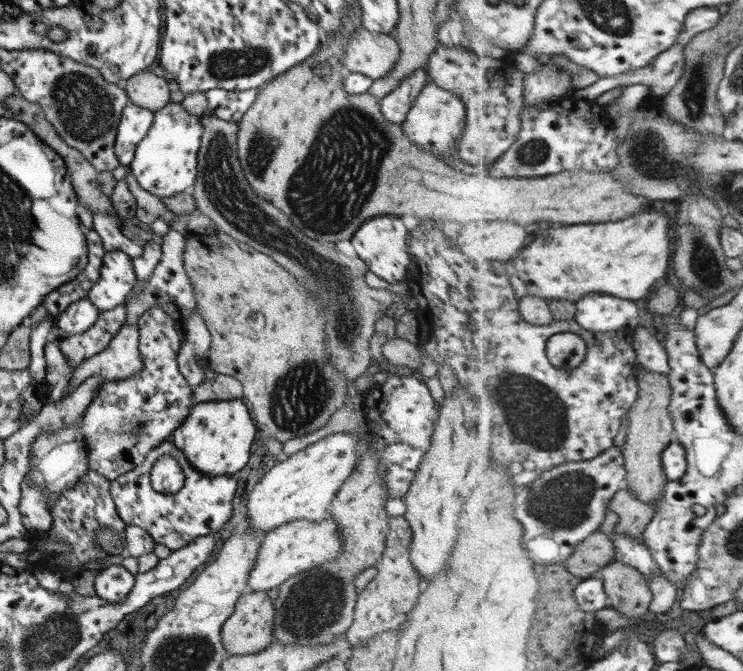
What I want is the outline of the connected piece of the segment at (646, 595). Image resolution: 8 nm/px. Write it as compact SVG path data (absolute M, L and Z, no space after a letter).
M614 561L600 571L599 577L615 611L631 620L643 619L650 611L654 595L643 572Z

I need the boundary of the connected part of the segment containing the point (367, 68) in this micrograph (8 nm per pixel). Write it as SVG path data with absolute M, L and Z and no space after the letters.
M362 26L354 31L343 48L344 55L339 62L346 72L363 74L372 82L391 71L400 53L395 39L386 34L372 33Z

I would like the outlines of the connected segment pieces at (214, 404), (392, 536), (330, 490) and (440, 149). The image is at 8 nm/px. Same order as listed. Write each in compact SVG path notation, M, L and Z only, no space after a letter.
M242 398L221 399L193 402L184 421L171 433L170 438L197 472L206 476L233 476L249 460L255 431L254 422Z
M401 515L388 517L388 533L381 558L375 566L375 578L371 580L363 591L360 591L355 601L352 624L343 633L347 646L361 644L364 640L386 630L405 630L409 623L409 615L422 588L421 578L413 564L409 562L409 546L412 532Z
M334 432L274 464L253 486L247 499L248 531L263 536L276 526L305 519L319 522L329 514L329 506L341 483L354 471L357 437Z
M427 79L400 126L411 144L415 144L421 150L437 158L455 163L455 152L464 128L464 118L465 113L461 100Z

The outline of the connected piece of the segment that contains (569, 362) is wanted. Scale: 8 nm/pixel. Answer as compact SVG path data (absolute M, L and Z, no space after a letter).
M575 333L554 334L548 340L548 357L560 369L579 368L588 355L587 341Z

